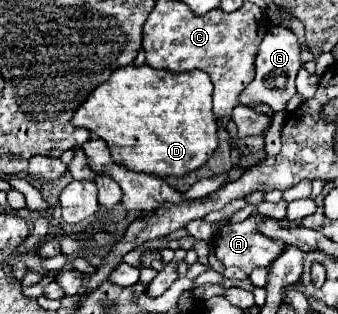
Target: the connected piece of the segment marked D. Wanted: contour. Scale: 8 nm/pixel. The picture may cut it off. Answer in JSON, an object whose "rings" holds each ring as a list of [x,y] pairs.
{"rings":[[[124,66],[100,84],[70,120],[102,138],[116,164],[160,178],[186,176],[204,166],[218,148],[218,122],[212,112],[212,82],[206,72],[166,72],[150,66]]]}

